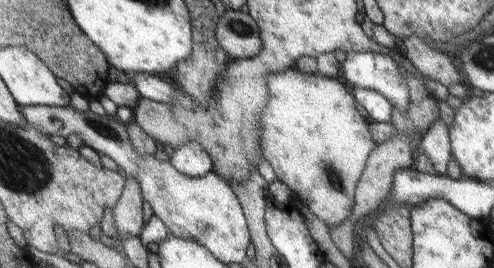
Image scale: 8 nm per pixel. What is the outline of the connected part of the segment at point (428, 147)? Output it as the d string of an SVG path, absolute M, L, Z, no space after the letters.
M438 118L430 126L430 130L426 130L426 134L422 136L418 146L419 151L430 160L432 168L440 175L445 175L448 161L452 158L447 134L447 126L444 126L444 122Z

